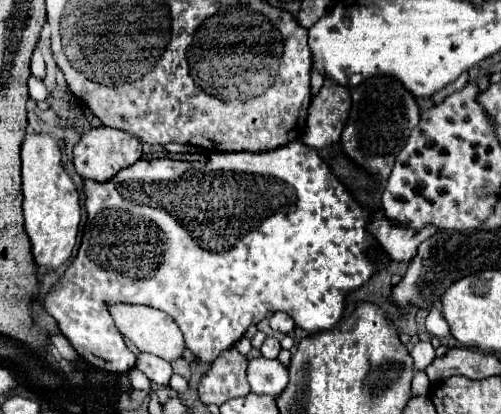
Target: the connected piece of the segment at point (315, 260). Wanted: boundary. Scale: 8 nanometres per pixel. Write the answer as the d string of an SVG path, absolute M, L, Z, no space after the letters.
M292 140L290 144L284 144L282 148L276 148L274 152L212 152L206 160L196 160L196 162L182 162L182 160L170 160L170 158L160 158L160 160L138 160L132 166L124 168L118 172L112 180L100 184L94 180L84 182L84 192L86 192L86 212L88 220L84 226L84 236L82 244L78 248L76 258L64 272L62 280L50 290L50 294L44 300L44 308L48 314L52 314L62 330L62 334L70 340L70 344L76 348L76 352L86 358L90 364L112 372L112 374L122 374L134 368L136 356L126 348L124 336L118 334L114 320L110 318L108 306L106 304L148 304L152 308L158 308L174 318L178 328L184 334L184 344L186 348L196 356L198 362L214 362L220 352L232 348L248 330L250 324L258 324L262 318L266 318L272 312L286 312L294 318L296 326L300 326L306 334L316 334L324 332L330 328L336 328L338 322L344 316L344 302L346 296L352 290L358 290L362 284L366 284L374 272L376 264L370 258L370 250L376 248L384 256L386 250L378 246L372 234L368 234L368 224L372 222L372 210L356 202L356 198L346 190L346 186L332 174L330 166L318 156L318 150L306 148L302 140Z

